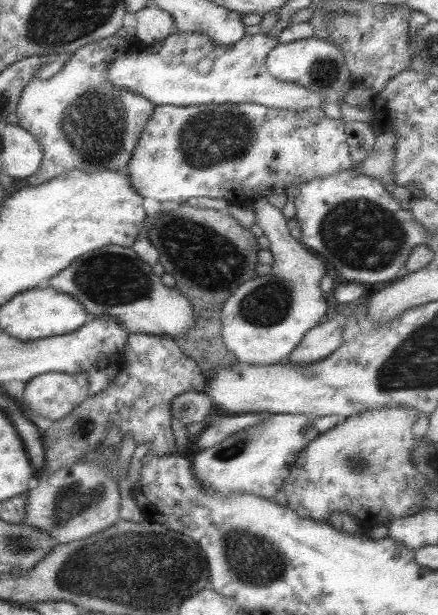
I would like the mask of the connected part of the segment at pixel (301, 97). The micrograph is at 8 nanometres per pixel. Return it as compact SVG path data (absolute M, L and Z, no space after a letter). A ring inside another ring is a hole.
M173 30L166 38L153 44L146 45L138 51L128 51L119 54L105 68L105 79L120 90L128 90L137 94L154 106L200 106L205 104L258 104L272 109L308 110L309 108L322 108L324 101L333 99L331 93L319 93L308 90L303 86L290 82L282 82L268 74L265 67L266 55L278 40L265 33L244 35L234 44L218 46L207 36L199 32L177 32ZM200 58L210 59L210 70L198 70Z

